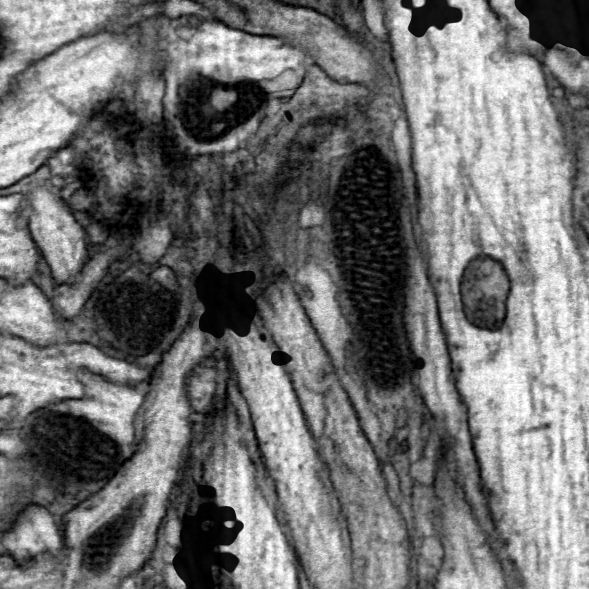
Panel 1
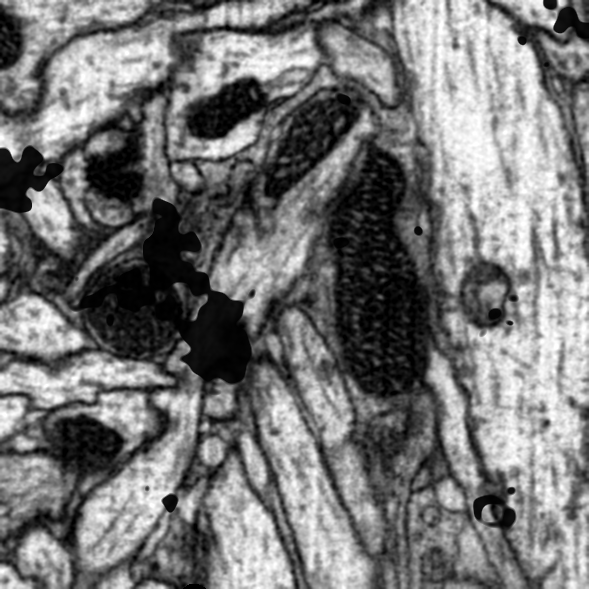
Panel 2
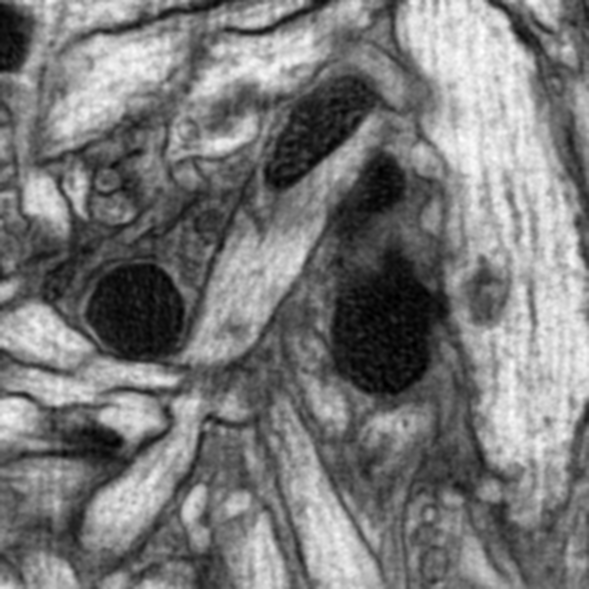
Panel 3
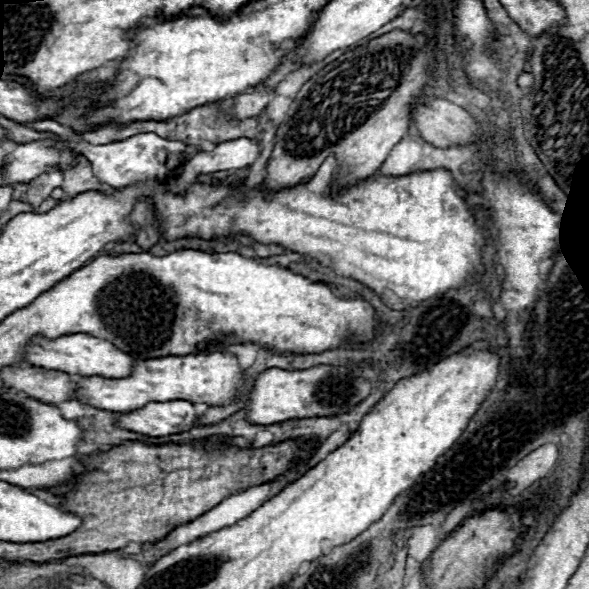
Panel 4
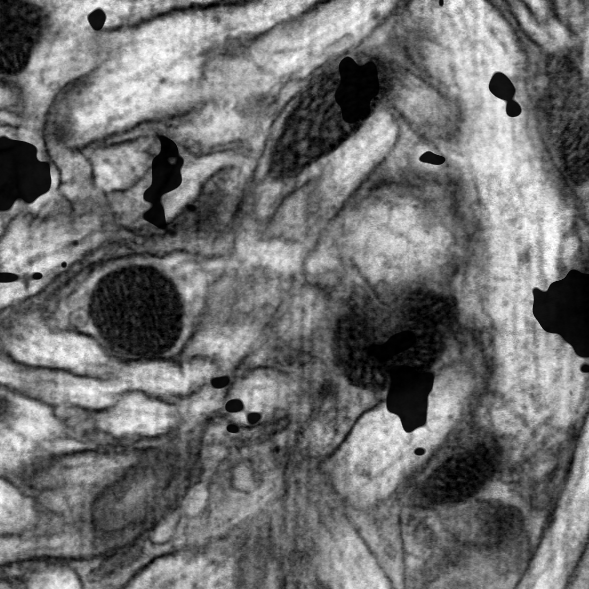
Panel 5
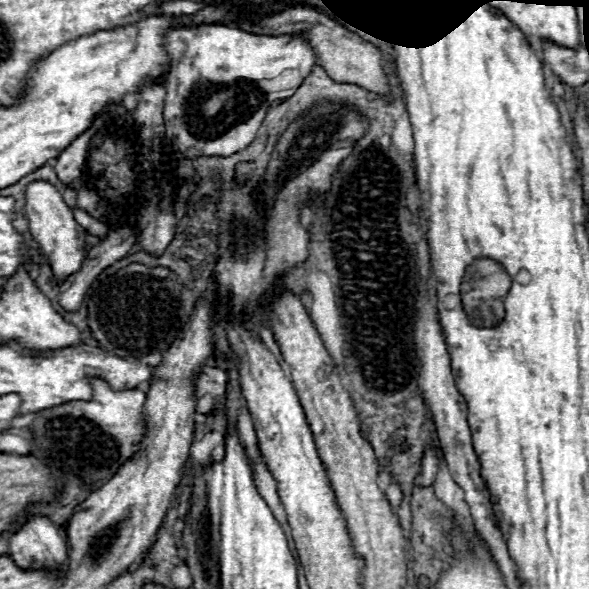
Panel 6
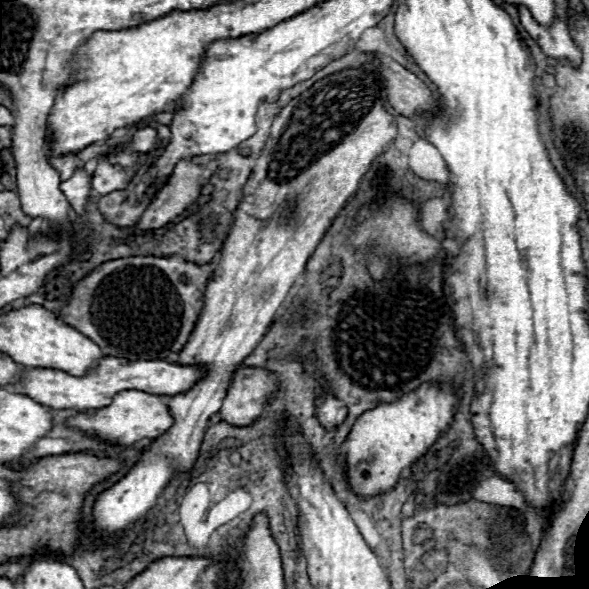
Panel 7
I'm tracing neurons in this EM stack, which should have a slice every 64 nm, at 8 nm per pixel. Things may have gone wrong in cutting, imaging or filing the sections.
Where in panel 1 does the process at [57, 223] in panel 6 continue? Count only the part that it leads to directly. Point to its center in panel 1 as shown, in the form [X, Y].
[62, 241]

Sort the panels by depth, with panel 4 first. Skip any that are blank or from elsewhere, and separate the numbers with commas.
4, 5, 7, 3, 2, 6, 1

